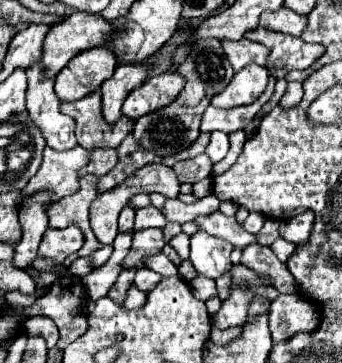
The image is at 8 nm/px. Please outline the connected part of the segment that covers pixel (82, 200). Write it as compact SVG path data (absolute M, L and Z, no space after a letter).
M83 176L79 184L81 184L81 190L71 194L71 196L67 196L67 198L61 198L61 200L53 202L47 208L47 216L49 216L49 226L51 228L65 228L71 222L79 224L79 228L85 234L86 244L77 254L80 257L84 257L91 255L93 251L89 243L100 243L96 239L93 230L91 230L91 224L89 224L91 202L99 196L99 190L97 190L99 178L97 176Z

